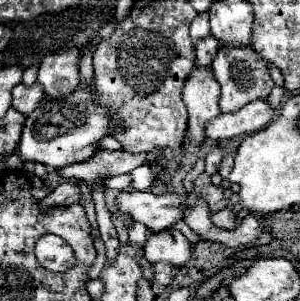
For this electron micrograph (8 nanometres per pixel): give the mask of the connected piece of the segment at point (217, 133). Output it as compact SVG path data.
M254 99L238 113L220 115L212 123L208 123L208 137L210 139L230 139L236 135L248 135L264 129L272 123L276 109L268 103L268 99Z

